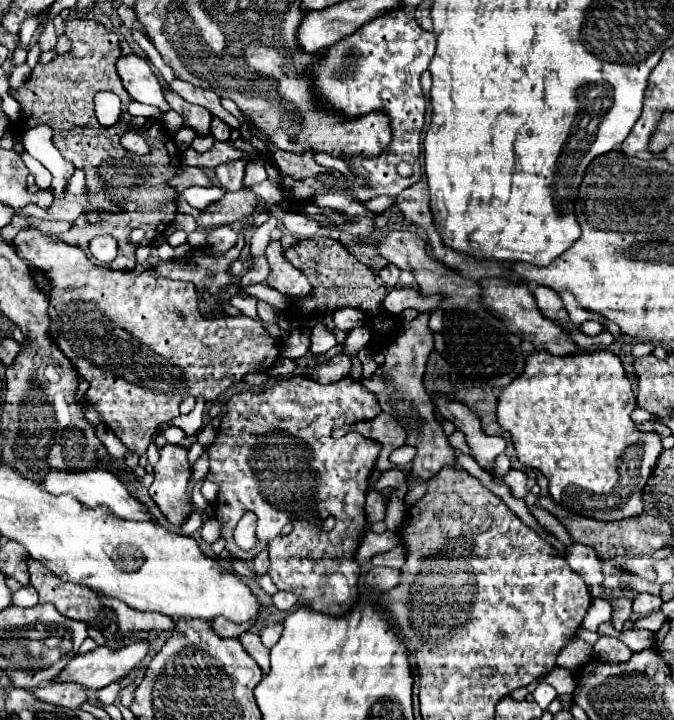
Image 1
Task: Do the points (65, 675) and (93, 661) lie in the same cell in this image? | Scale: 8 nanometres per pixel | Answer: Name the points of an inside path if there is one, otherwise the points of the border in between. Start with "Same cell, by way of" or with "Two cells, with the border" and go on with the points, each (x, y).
Same cell, by way of (79, 664)

